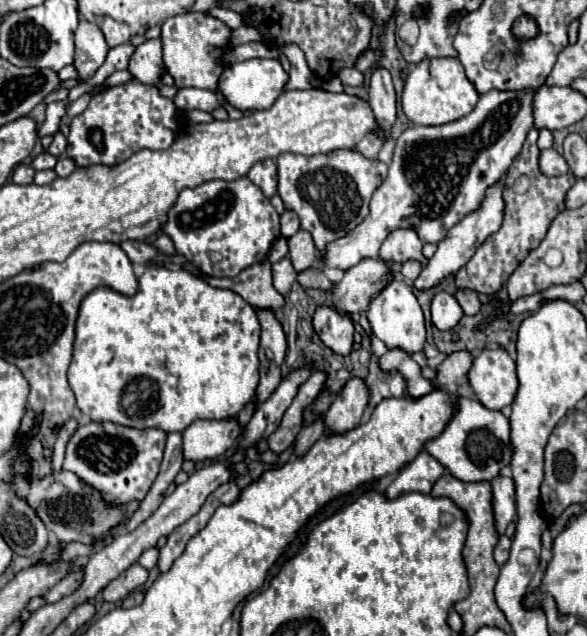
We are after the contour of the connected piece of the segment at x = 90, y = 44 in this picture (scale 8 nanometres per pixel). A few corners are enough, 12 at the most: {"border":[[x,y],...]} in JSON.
{"border":[[81,19],[75,31],[79,81],[87,81],[105,61],[105,37]]}

